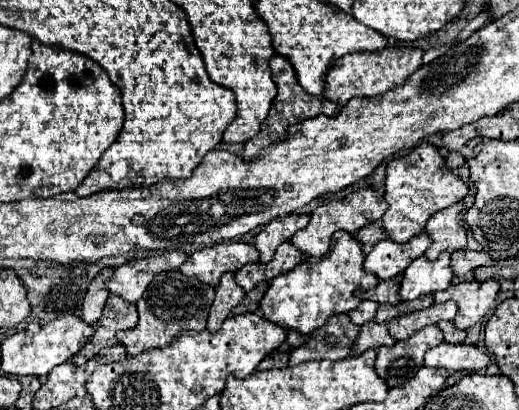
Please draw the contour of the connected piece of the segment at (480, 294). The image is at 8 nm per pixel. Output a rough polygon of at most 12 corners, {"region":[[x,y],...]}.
{"region":[[498,279],[464,281],[438,291],[436,301],[454,299],[454,325],[470,329],[494,305]]}

